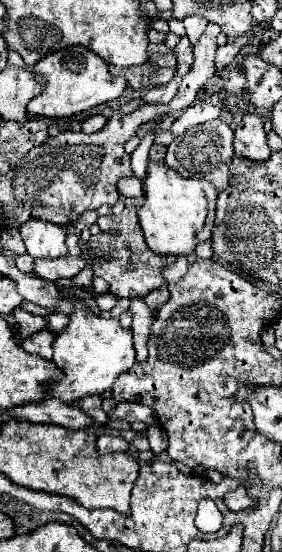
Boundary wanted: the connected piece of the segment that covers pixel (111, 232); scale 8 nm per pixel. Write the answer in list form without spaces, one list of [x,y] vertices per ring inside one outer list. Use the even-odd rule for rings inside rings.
[[[127,198],[125,200],[125,210],[119,216],[101,216],[97,220],[101,232],[91,236],[91,246],[101,254],[101,256],[109,256],[109,262],[101,262],[95,264],[93,272],[95,276],[101,276],[105,282],[109,282],[111,292],[119,298],[145,298],[149,292],[153,292],[155,288],[167,286],[167,280],[163,278],[163,268],[173,264],[175,258],[171,256],[155,256],[155,252],[151,252],[147,248],[147,242],[143,238],[143,230],[139,228],[139,220],[137,220],[137,212],[143,206],[145,198]]]

